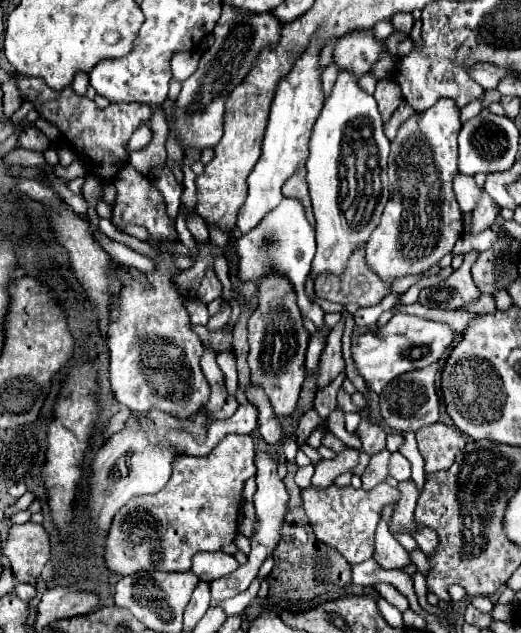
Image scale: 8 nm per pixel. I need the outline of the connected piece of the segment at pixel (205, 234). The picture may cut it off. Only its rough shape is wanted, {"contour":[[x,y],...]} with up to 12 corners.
{"contour":[[195,214],[186,225],[198,243],[209,242],[207,224]]}

